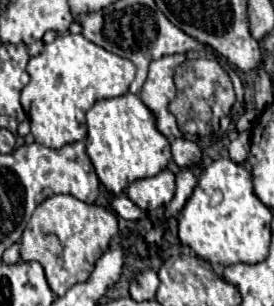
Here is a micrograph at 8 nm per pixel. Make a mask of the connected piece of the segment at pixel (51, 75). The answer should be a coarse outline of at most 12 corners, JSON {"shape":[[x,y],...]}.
{"shape":[[82,34],[30,58],[20,101],[38,144],[86,138],[136,66]]}

